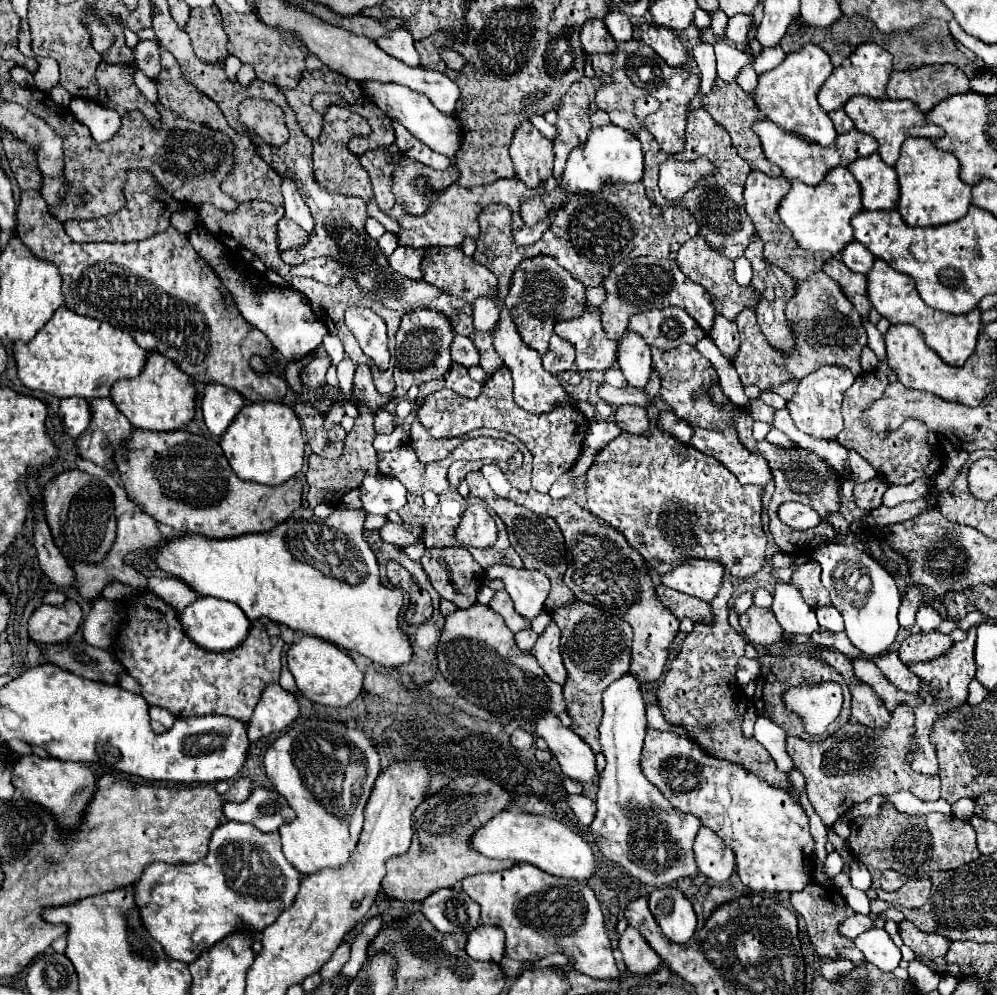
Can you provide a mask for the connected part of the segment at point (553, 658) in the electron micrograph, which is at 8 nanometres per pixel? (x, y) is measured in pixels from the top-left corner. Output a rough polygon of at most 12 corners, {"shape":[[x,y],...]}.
{"shape":[[552,622],[536,640],[532,654],[546,676],[566,680],[560,656],[560,630]]}

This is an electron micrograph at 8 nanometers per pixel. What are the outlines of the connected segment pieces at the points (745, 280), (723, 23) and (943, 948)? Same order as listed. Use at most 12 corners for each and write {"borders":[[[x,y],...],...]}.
{"borders":[[[746,258],[734,260],[734,278],[750,284],[752,268]],[[720,10],[712,12],[712,32],[726,36],[728,18]],[[908,920],[900,922],[904,944],[916,960],[934,972],[960,975],[958,964],[948,965],[948,938],[926,934]]]}

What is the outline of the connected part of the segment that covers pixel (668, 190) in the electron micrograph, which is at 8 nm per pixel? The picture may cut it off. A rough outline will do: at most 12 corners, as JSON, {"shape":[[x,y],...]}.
{"shape":[[706,158],[669,159],[659,167],[664,198],[681,198],[712,176]]}

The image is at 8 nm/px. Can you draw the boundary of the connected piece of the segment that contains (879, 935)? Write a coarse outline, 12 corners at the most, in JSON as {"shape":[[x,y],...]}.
{"shape":[[884,928],[862,932],[854,946],[884,972],[900,964],[900,950]]}

